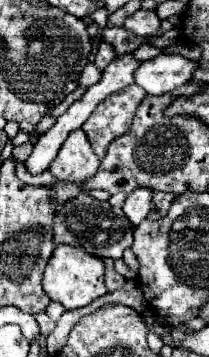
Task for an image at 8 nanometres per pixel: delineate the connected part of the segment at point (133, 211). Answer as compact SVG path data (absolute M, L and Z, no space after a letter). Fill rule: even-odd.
M138 188L132 194L128 194L122 210L126 214L126 218L138 226L150 212L150 200L152 200L152 192L146 188Z

